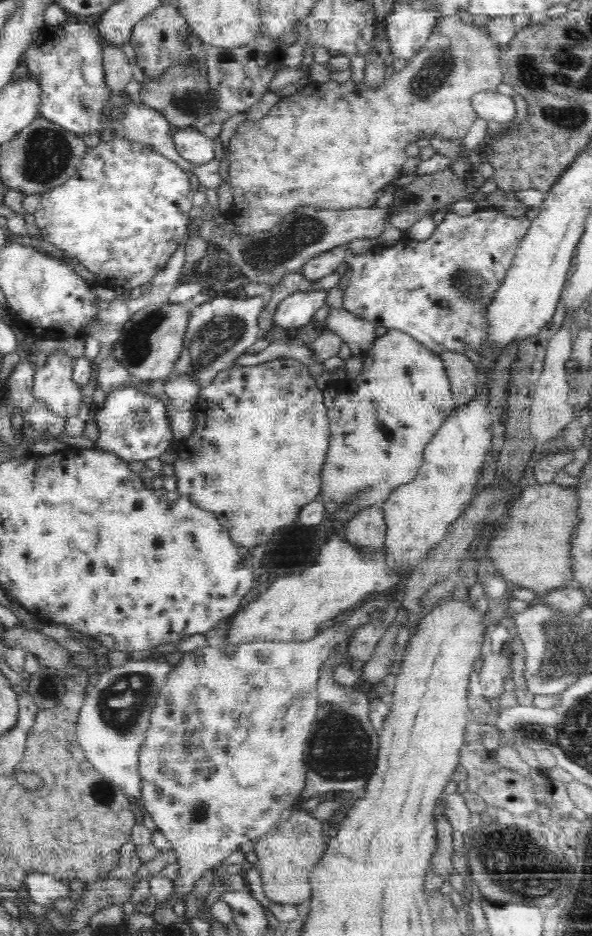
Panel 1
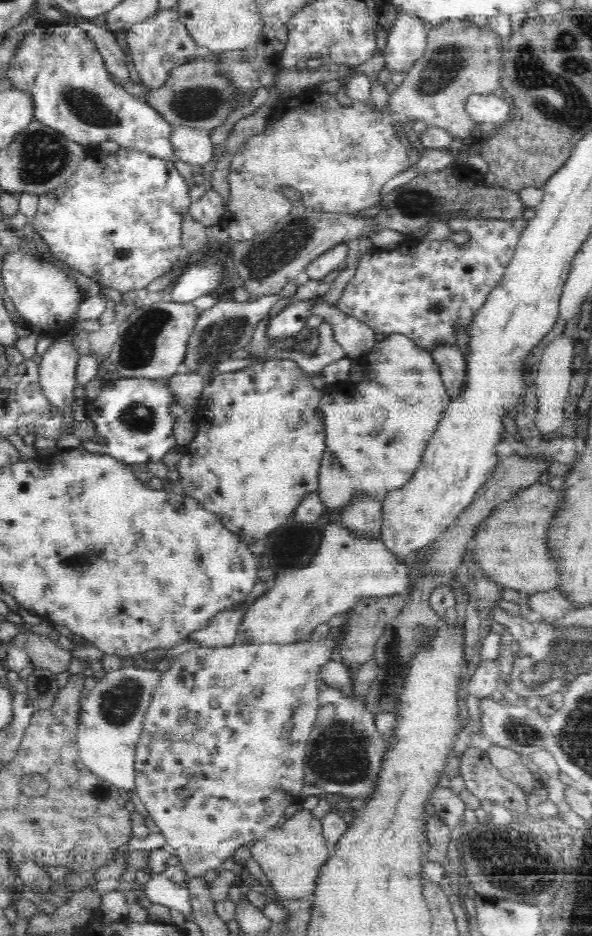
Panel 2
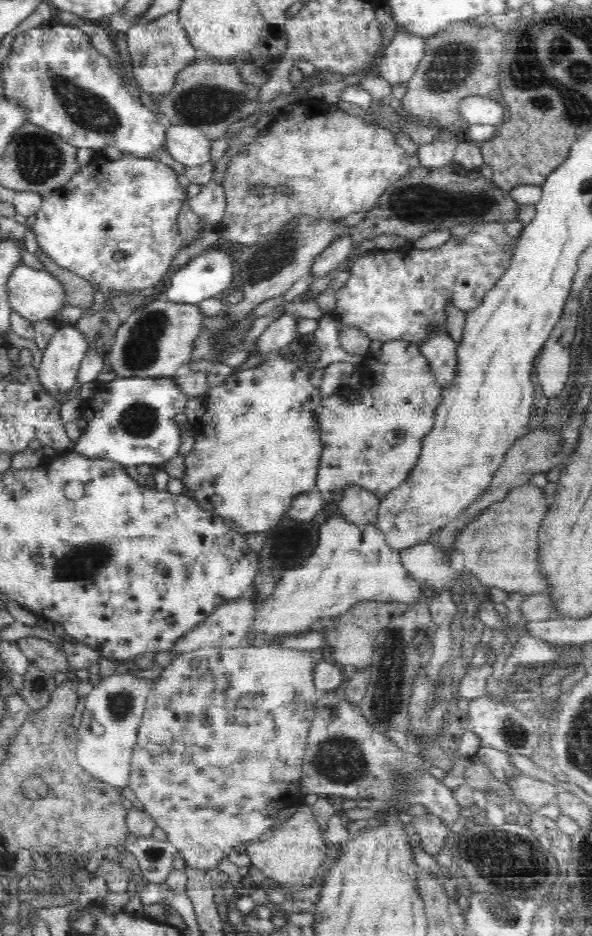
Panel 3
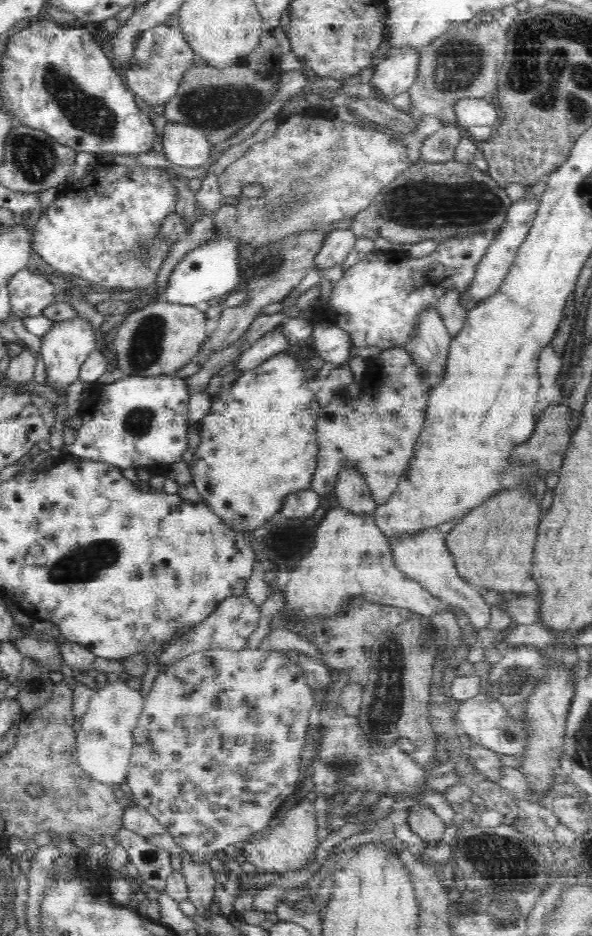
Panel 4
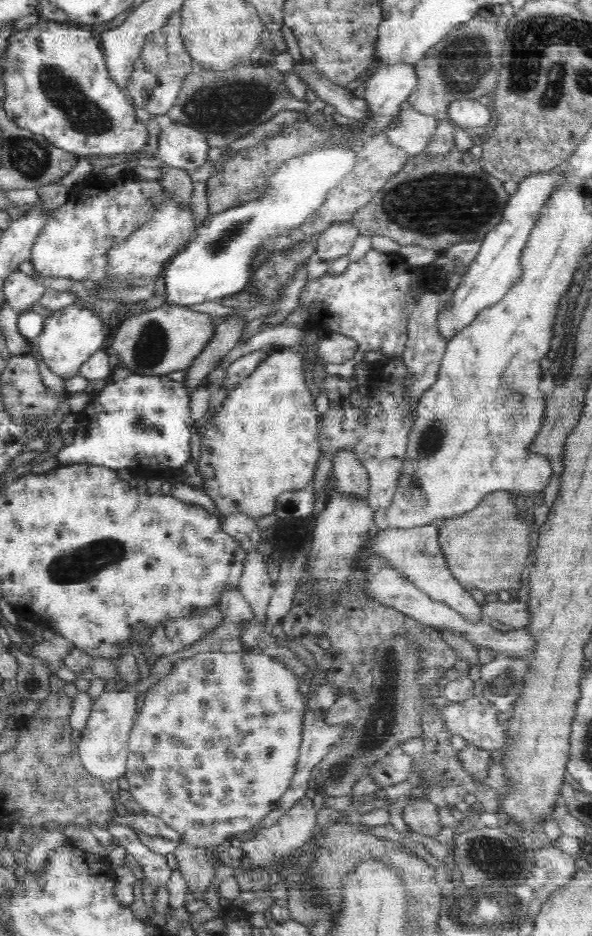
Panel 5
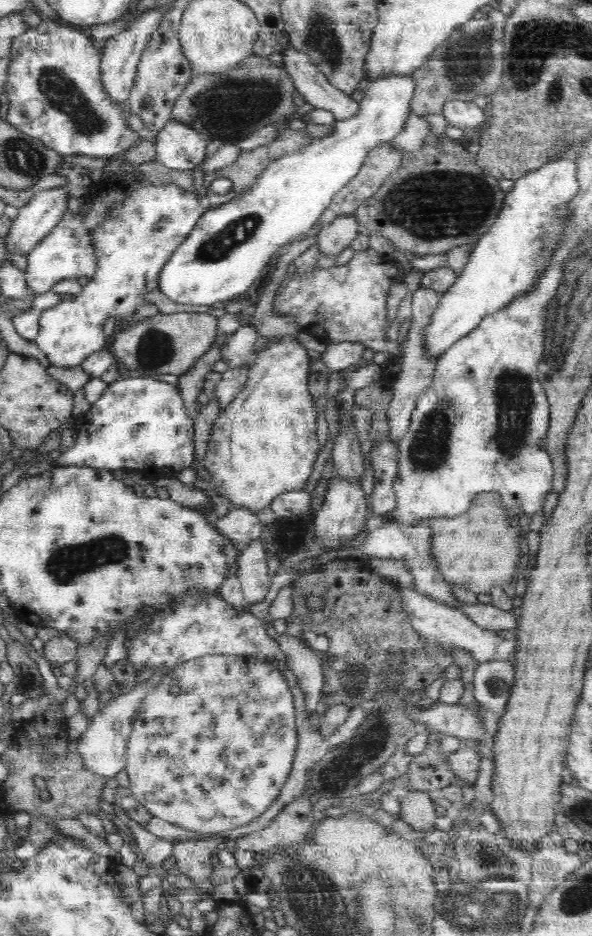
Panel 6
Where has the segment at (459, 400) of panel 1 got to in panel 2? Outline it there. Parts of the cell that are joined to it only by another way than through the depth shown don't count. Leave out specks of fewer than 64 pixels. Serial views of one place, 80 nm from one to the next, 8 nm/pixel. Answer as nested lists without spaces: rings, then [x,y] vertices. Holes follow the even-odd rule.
[[[442,343],[428,350],[432,358],[438,362],[439,371],[447,394],[457,397],[464,389],[466,380],[466,356],[454,344]]]

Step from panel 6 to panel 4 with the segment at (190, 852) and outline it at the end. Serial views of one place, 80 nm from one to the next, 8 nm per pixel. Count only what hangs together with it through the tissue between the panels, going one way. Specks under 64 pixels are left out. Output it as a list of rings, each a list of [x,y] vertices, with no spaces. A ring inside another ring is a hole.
[[[184,849],[178,850],[181,858],[180,873],[184,875],[187,884],[188,897],[196,907],[197,914],[206,918],[212,917],[209,908],[213,902],[214,871],[208,861],[194,861],[190,853]]]

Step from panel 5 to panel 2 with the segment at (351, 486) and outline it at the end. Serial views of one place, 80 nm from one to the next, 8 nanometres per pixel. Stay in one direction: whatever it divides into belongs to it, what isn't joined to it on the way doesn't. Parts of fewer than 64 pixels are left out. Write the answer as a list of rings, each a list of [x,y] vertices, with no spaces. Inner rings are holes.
[[[358,496],[340,513],[339,522],[356,536],[381,539],[382,506],[374,498]]]

